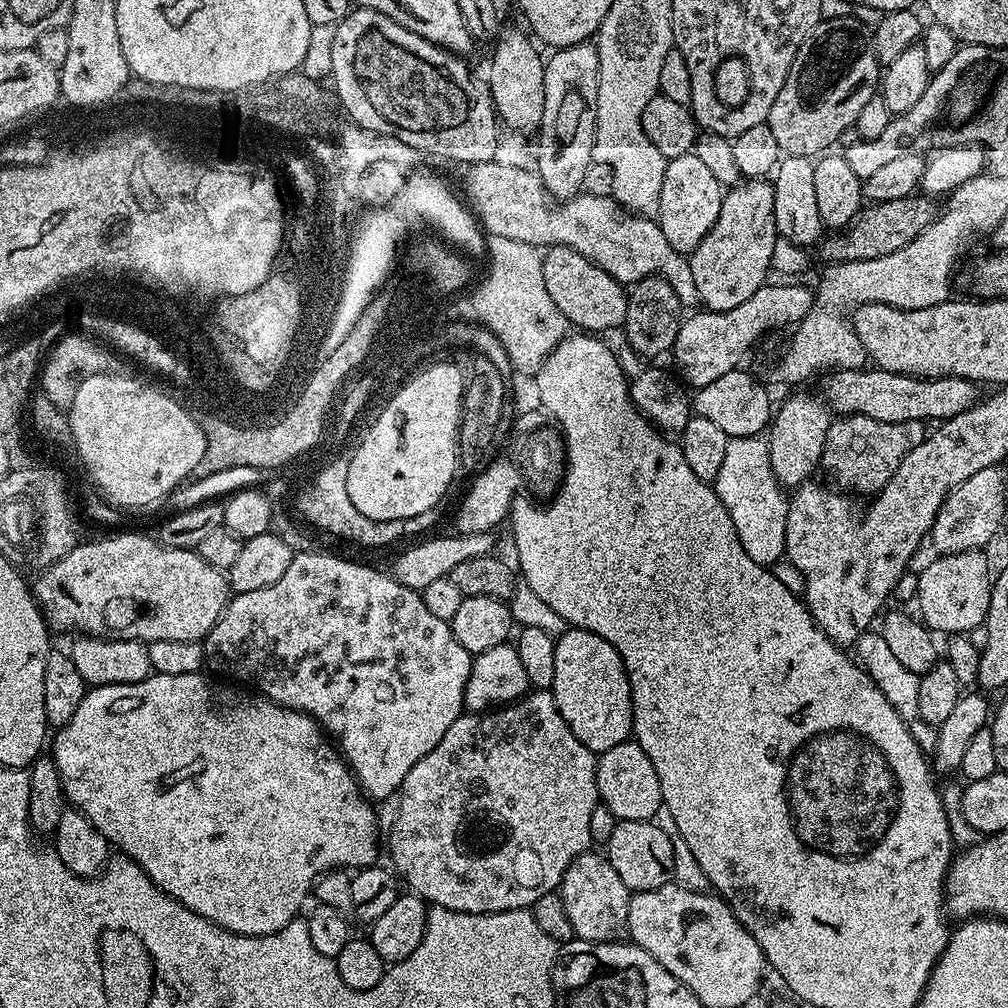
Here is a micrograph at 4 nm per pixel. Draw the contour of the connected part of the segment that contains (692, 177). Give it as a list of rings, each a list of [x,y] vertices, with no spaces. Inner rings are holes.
[[[695,151],[669,160],[666,174],[662,174],[662,198],[658,217],[662,234],[666,234],[666,242],[670,242],[674,250],[692,253],[714,226],[725,195],[725,189],[718,178],[714,178],[714,173],[699,160]]]

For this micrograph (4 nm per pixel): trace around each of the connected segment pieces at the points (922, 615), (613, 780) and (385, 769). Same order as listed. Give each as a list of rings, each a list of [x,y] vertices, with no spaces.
[[[980,550],[940,554],[929,568],[921,570],[916,584],[916,600],[920,603],[918,616],[933,633],[966,634],[987,621],[994,572],[988,569],[984,555]]]
[[[635,742],[610,746],[610,750],[599,753],[596,761],[596,785],[600,803],[606,805],[617,820],[652,820],[656,811],[662,807],[662,790],[658,786],[658,774],[654,774],[654,762],[646,758],[642,746]]]
[[[320,550],[297,552],[293,555],[290,566],[286,566],[286,574],[282,574],[282,578],[274,582],[274,586],[262,586],[262,590],[235,593],[229,599],[216,625],[208,631],[202,641],[204,662],[209,669],[212,667],[214,671],[221,672],[224,676],[233,676],[236,680],[253,680],[256,683],[255,691],[259,695],[280,704],[283,708],[293,708],[296,712],[313,716],[317,724],[334,741],[345,764],[352,769],[361,793],[372,802],[384,800],[387,796],[395,797],[406,774],[410,774],[410,766],[426,758],[426,754],[430,754],[430,750],[434,750],[434,746],[442,742],[442,734],[446,734],[446,730],[450,730],[452,723],[465,711],[464,687],[470,678],[474,659],[473,653],[462,650],[458,638],[454,638],[451,623],[426,610],[426,602],[422,602],[417,589],[402,586],[395,576],[384,572],[379,572],[368,564],[355,564],[352,560],[343,560],[340,556],[331,556],[330,553]]]

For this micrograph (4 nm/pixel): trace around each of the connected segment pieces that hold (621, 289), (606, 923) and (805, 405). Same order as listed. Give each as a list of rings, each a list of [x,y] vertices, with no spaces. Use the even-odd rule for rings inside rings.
[[[561,244],[549,247],[543,253],[542,278],[546,282],[546,290],[558,306],[558,310],[568,320],[569,325],[578,327],[588,334],[604,334],[611,328],[619,329],[626,318],[628,293],[625,285],[619,284],[606,270],[602,270],[594,262],[590,262],[573,248]]]
[[[596,850],[583,852],[566,870],[558,889],[570,918],[573,937],[599,944],[610,944],[625,939],[628,926],[628,897],[626,882],[618,878],[618,870],[610,866],[607,855]]]
[[[792,396],[784,405],[775,409],[770,433],[767,437],[770,450],[770,464],[774,466],[774,474],[781,486],[788,490],[795,490],[801,484],[809,483],[813,479],[812,471],[820,468],[822,450],[826,446],[826,432],[830,430],[834,416],[823,399],[815,400],[812,396]]]

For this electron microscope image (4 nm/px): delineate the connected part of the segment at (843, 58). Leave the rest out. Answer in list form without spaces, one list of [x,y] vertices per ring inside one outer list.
[[[855,15],[825,19],[820,27],[812,33],[812,37],[801,46],[794,62],[790,66],[790,74],[778,90],[778,98],[774,98],[774,106],[770,106],[767,124],[774,130],[774,139],[778,141],[784,156],[819,157],[827,153],[828,148],[847,128],[851,129],[862,110],[871,100],[877,99],[882,65],[872,45],[872,32]]]

